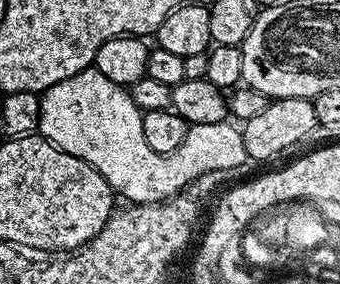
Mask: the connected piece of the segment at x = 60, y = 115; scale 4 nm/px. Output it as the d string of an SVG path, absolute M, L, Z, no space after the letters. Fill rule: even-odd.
M94 65L81 73L73 73L73 77L65 77L65 81L57 81L57 85L39 95L39 101L38 134L65 153L97 169L97 173L101 173L101 177L105 177L105 181L111 186L112 192L119 197L124 195L127 198L124 200L131 205L161 203L164 199L172 199L178 191L184 191L190 183L197 181L197 177L205 173L213 173L217 169L242 168L248 162L243 132L231 121L213 125L190 124L185 133L185 141L181 141L181 146L173 149L173 153L153 153L153 149L149 149L145 142L145 133L141 133L143 111L134 103L130 90L109 81L109 77L104 77Z

